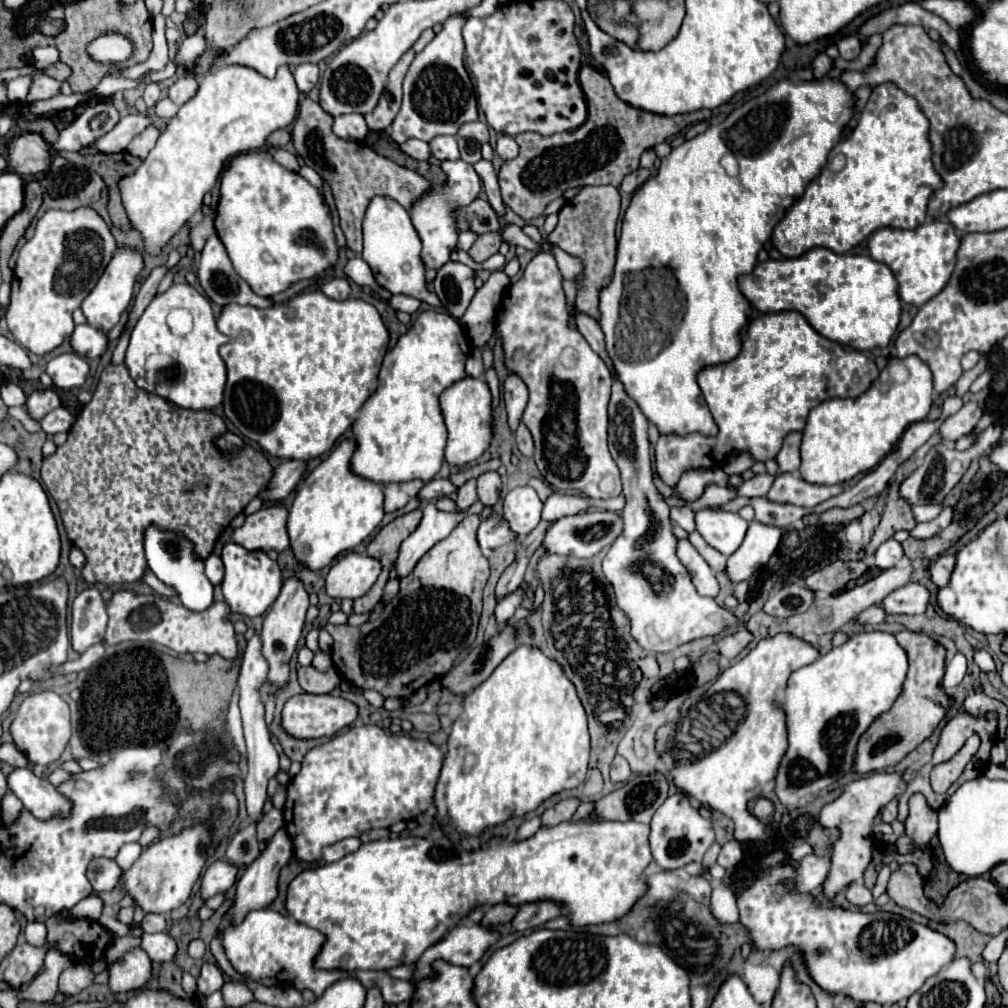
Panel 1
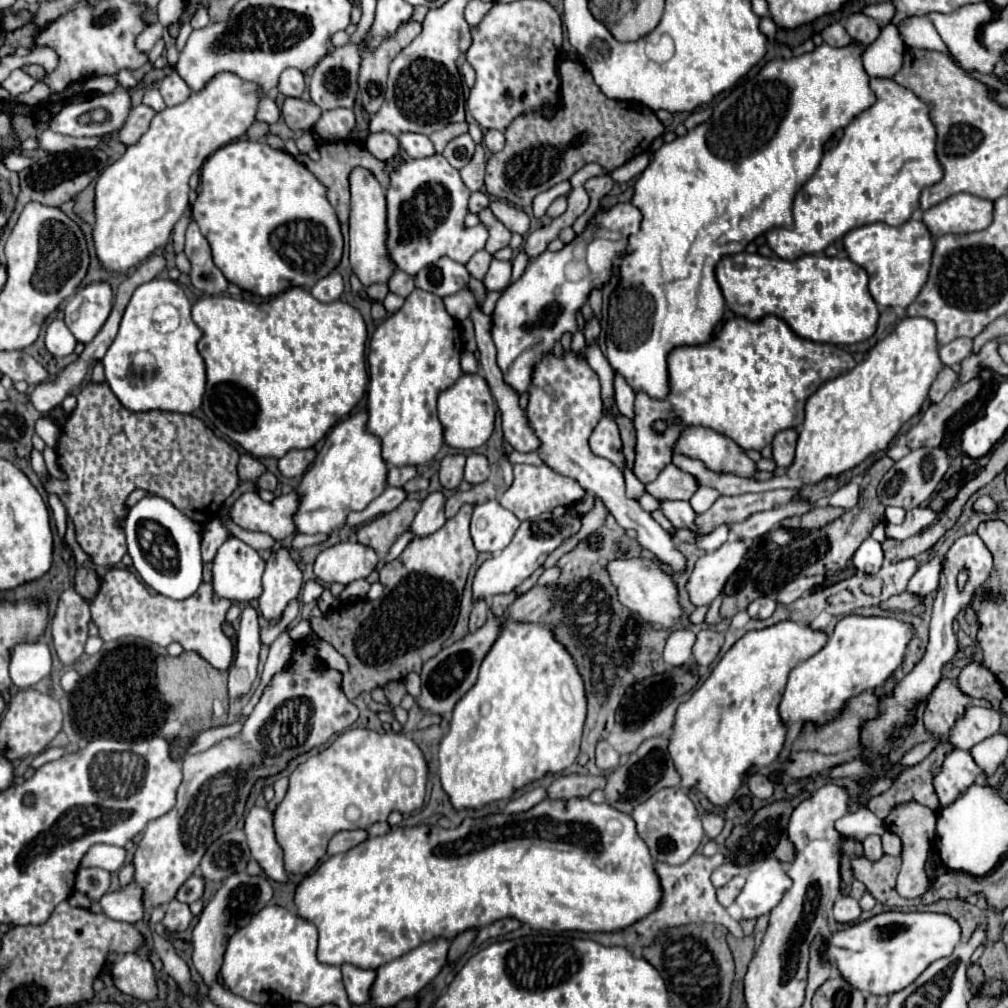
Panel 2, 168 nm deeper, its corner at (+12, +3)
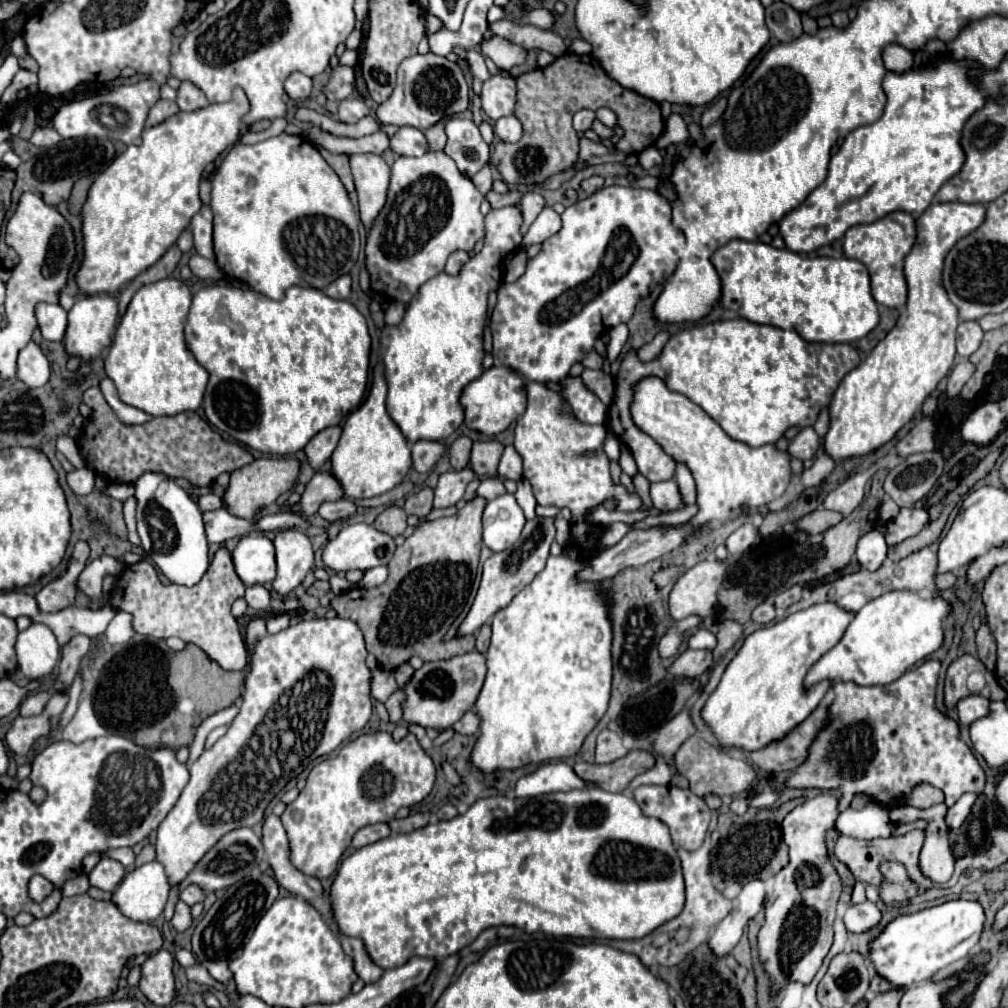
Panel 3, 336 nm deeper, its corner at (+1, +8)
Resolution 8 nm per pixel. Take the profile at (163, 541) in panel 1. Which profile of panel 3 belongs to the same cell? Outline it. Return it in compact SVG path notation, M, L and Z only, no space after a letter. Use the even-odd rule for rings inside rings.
M145 472L135 482L137 500L137 532L145 556L175 584L193 586L201 580L209 566L205 526L199 506L189 498L189 494L175 484L169 476L161 472Z

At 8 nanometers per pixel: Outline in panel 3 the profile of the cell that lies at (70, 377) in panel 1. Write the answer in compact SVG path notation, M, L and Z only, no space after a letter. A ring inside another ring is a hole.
M29 342L21 352L17 360L17 378L25 382L29 388L39 388L47 384L49 380L49 362L43 356L41 348L35 342Z

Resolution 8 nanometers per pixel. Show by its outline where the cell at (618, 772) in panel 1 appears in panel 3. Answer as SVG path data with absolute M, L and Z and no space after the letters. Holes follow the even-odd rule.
M605 728L597 736L597 748L595 748L595 762L597 764L609 764L619 758L623 758L629 750L623 746L623 740L617 732Z

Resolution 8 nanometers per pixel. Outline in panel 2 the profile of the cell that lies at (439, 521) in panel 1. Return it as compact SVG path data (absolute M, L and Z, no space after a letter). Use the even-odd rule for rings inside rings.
M430 493L422 501L422 507L410 525L410 531L414 537L428 537L446 523L444 501L446 501L446 497L442 493Z

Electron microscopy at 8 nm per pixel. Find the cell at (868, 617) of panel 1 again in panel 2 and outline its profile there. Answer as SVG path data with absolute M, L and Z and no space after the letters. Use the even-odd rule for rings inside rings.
M900 593L900 595L894 595L894 597L890 597L888 601L880 603L878 607L884 609L884 611L904 611L904 613L908 613L908 611L912 611L920 601L922 601L922 599L918 599L918 597L910 595L910 593Z

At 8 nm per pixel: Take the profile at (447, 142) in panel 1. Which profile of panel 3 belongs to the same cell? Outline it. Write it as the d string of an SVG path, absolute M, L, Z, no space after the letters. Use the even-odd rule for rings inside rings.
M403 126L391 140L389 148L399 156L421 156L427 152L425 134L413 126Z

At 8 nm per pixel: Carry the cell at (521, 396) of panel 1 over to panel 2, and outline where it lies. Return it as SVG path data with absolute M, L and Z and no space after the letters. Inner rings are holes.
M618 203L608 211L598 211L590 227L568 243L562 251L544 251L532 261L524 275L510 285L492 313L498 367L504 375L504 383L522 395L532 377L532 367L544 353L550 353L562 333L576 331L576 311L586 303L590 289L610 279L612 263L626 249L626 239L640 223L640 211L630 203Z

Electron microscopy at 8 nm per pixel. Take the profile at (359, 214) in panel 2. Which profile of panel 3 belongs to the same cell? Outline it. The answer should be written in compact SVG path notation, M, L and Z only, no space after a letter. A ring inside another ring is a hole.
M351 154L349 156L355 190L359 196L359 215L365 228L373 226L381 206L385 204L385 194L389 188L391 168L379 154Z

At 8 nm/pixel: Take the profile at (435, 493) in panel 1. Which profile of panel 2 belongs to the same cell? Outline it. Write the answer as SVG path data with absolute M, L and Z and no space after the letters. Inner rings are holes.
M386 487L386 491L380 497L376 497L364 511L350 513L348 515L348 525L356 525L356 523L362 523L362 521L366 521L370 517L388 513L388 511L396 509L406 497L408 497L408 493L404 489L400 489L400 487Z

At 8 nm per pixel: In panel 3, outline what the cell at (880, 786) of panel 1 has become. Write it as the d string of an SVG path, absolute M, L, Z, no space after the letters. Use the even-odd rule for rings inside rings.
M823 792L791 810L781 822L783 840L789 846L789 864L775 874L773 892L765 900L765 924L759 930L759 958L775 990L785 986L787 980L809 984L833 944L835 906L843 886L829 862L825 832L837 816L837 798Z

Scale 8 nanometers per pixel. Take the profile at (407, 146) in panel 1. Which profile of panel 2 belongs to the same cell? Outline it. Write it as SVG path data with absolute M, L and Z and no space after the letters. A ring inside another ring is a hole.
M374 133L366 139L366 149L374 157L386 161L386 159L392 159L400 151L400 141L398 141L398 137L390 135L390 133Z

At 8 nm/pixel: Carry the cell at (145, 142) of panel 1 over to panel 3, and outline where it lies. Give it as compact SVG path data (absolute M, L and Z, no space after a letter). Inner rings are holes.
M159 100L151 110L149 110L149 116L147 116L147 124L145 126L157 126L161 124L163 120L171 118L173 114L179 112L179 106L175 102L169 102L169 100Z

